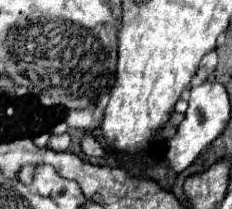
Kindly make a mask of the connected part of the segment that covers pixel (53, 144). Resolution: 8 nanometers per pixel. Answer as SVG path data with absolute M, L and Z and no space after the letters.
M61 134L61 136L51 136L51 142L49 142L49 148L57 150L57 152L63 152L67 150L71 144L71 136L69 134Z

